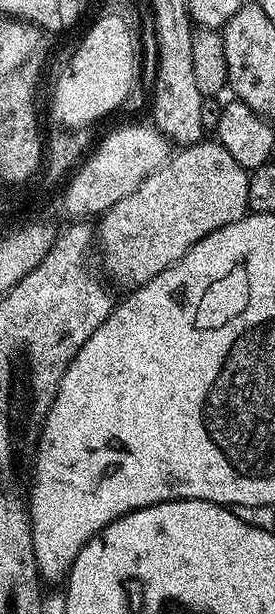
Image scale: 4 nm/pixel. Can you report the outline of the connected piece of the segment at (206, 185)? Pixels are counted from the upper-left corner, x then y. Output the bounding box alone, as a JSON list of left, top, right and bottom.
[98,141,249,285]

